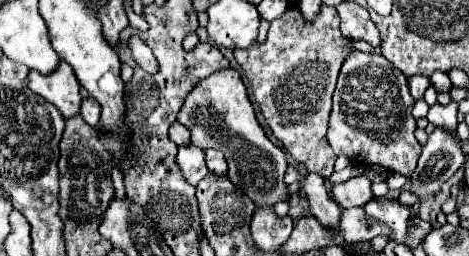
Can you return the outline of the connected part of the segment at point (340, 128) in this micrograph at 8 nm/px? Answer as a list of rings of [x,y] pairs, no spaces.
[[[354,51],[350,57],[346,57],[340,75],[338,75],[338,85],[334,91],[334,109],[330,113],[330,127],[328,127],[328,143],[332,145],[336,155],[348,155],[352,161],[362,163],[362,165],[382,165],[388,171],[402,173],[410,177],[416,169],[416,161],[420,157],[420,143],[414,137],[416,121],[412,117],[412,105],[414,99],[410,97],[408,91],[408,81],[398,69],[390,65],[382,55],[376,53],[364,53],[364,51]]]

